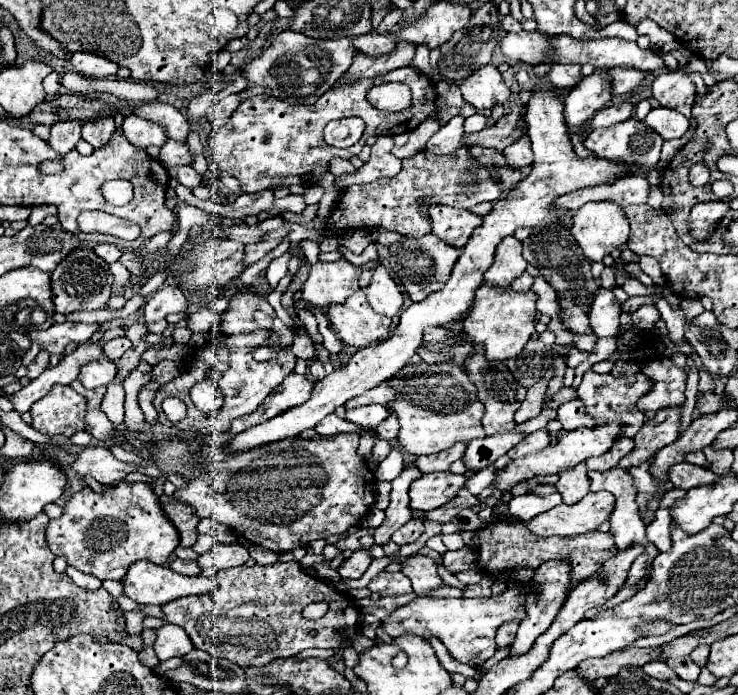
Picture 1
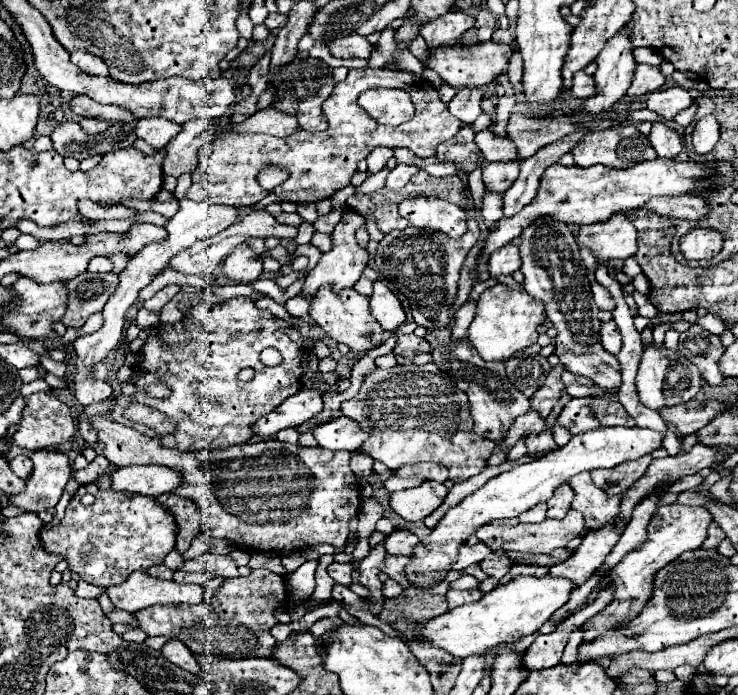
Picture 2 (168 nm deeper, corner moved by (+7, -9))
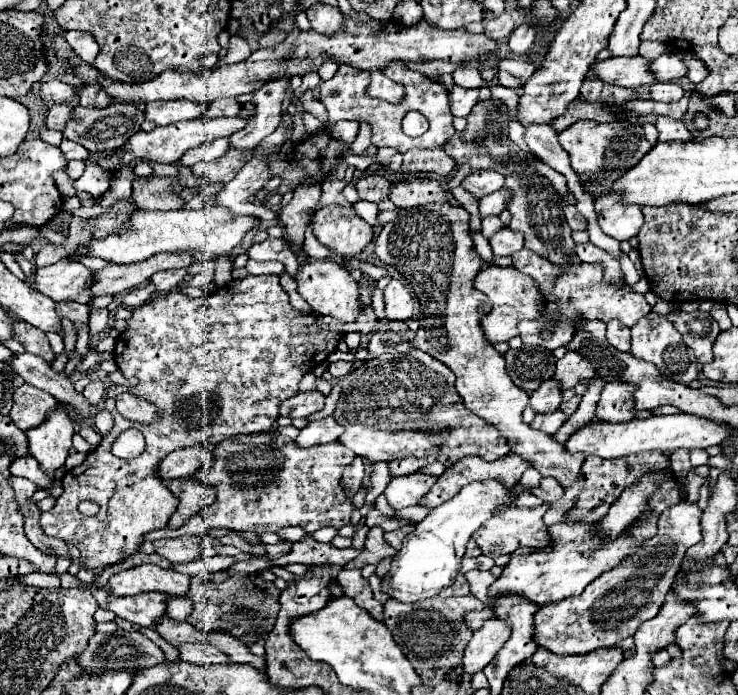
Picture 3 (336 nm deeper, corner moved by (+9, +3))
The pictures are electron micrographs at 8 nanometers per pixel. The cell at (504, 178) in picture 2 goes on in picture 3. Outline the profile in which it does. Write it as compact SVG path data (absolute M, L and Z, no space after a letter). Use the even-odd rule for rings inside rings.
M478 170L462 180L462 188L472 192L472 196L476 196L476 200L480 200L482 196L486 196L490 192L500 190L502 186L504 186L504 176L494 170Z

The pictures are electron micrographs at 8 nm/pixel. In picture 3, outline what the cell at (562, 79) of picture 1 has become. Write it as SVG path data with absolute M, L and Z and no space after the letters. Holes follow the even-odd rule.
M636 56L636 58L610 58L604 62L596 62L592 72L606 84L616 84L624 88L640 88L646 84L654 84L656 76L646 68L650 60Z

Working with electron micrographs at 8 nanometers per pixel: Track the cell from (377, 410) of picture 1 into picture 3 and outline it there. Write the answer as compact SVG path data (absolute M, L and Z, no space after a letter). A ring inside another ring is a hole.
M330 416L330 418L318 420L318 422L310 422L306 428L300 430L300 434L294 442L300 448L308 448L308 446L314 446L314 444L334 442L342 432L344 432L344 426L336 424L336 420Z

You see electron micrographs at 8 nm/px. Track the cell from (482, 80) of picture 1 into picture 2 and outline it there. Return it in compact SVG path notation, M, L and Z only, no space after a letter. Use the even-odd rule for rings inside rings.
M460 88L456 96L450 100L448 108L450 112L464 124L472 124L480 114L480 102L484 98L484 92L480 88Z

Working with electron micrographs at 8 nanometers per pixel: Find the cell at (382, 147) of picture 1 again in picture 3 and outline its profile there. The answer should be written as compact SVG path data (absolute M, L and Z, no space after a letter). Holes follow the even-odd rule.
M444 146L438 148L414 148L406 152L406 160L402 164L404 174L416 172L436 172L440 176L448 176L456 168L456 162L444 152Z

